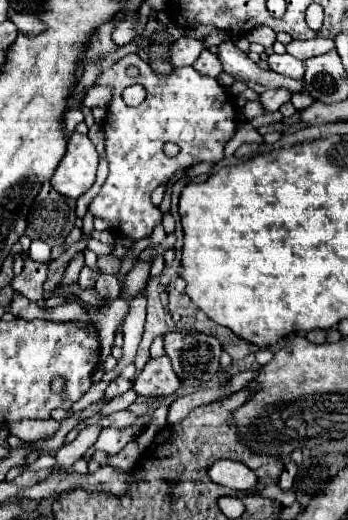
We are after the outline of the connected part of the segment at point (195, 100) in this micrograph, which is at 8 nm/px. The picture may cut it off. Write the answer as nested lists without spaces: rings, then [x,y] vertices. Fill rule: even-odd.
[[[128,54],[126,58],[116,62],[112,68],[104,70],[96,84],[114,86],[114,98],[108,106],[108,116],[104,120],[106,160],[108,160],[110,172],[108,172],[108,178],[106,178],[100,194],[92,200],[88,210],[92,212],[92,216],[108,220],[118,234],[124,234],[132,240],[142,240],[142,238],[150,236],[154,226],[162,220],[160,208],[154,208],[150,202],[152,190],[158,188],[160,184],[166,184],[176,170],[184,170],[198,162],[220,162],[224,158],[224,146],[236,132],[236,102],[232,96],[226,94],[226,90],[216,82],[216,78],[198,74],[198,70],[194,70],[192,66],[176,68],[170,76],[162,76],[162,74],[156,74],[138,54]],[[128,66],[136,66],[138,76],[128,76],[126,74]],[[132,84],[142,84],[148,94],[146,100],[136,108],[126,106],[120,96],[122,90]],[[166,142],[174,142],[180,146],[180,154],[176,158],[168,158],[164,154],[162,146]]]

